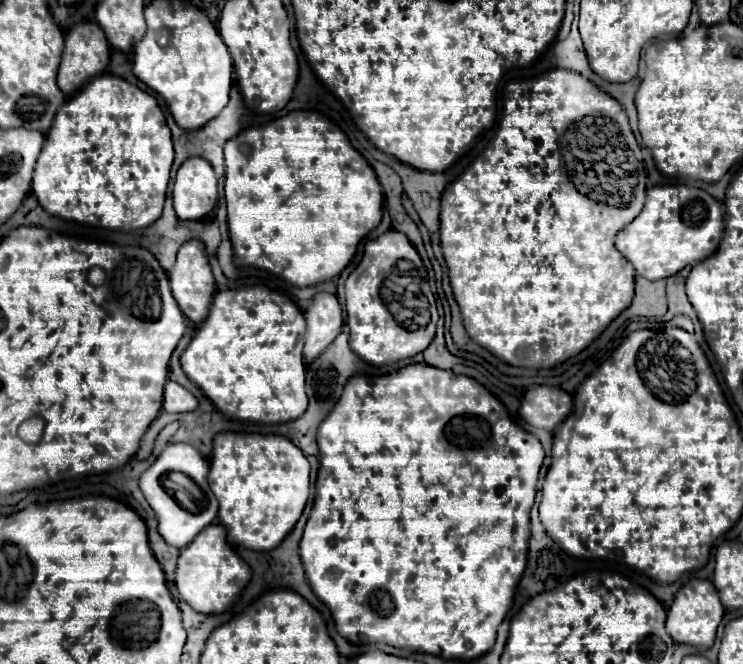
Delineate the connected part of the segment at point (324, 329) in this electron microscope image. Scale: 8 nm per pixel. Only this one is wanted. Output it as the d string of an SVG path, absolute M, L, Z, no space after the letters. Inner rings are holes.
M317 292L305 310L305 320L307 332L303 356L307 362L313 362L343 328L343 314L335 294Z

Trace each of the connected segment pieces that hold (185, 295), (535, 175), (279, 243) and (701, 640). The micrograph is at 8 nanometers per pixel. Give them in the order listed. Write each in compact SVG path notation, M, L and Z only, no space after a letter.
M195 238L187 240L179 248L177 262L175 262L175 268L169 276L169 280L171 280L173 296L179 304L179 308L183 310L183 314L195 324L203 322L207 312L209 312L209 304L213 300L213 294L215 294L215 280L213 280L211 266L209 266L209 260L207 260L207 254L205 254L205 244L201 240L195 240Z
M555 68L551 72L547 72L545 76L537 78L537 80L529 80L529 82L521 82L517 84L513 90L507 91L509 95L505 101L505 110L503 110L503 118L499 122L499 132L493 140L493 144L489 146L489 150L485 152L485 158L475 160L465 172L445 188L443 196L441 196L441 250L449 268L449 280L451 280L451 288L455 294L455 300L461 308L461 316L463 316L463 324L467 334L483 348L487 348L493 356L497 356L499 360L511 364L511 366L525 366L525 368L553 368L555 364L561 364L573 356L577 356L581 350L585 350L609 324L613 318L617 318L633 300L633 280L635 280L635 268L631 266L631 262L615 248L615 236L617 232L629 224L643 208L643 196L641 192L633 196L631 204L625 208L615 208L609 204L601 204L601 202L593 202L587 196L579 194L577 188L571 184L566 170L561 168L561 154L559 154L559 134L563 134L569 124L581 120L583 116L607 116L611 120L615 120L621 128L625 136L633 136L629 122L627 122L627 114L621 108L621 104L611 98L609 94L605 94L603 90L599 90L591 80L583 78L577 72L571 70L561 70Z
M289 112L281 118L271 120L261 127L252 127L239 132L235 138L231 138L225 144L225 198L227 198L227 212L229 212L229 234L233 244L233 260L237 266L257 266L265 268L279 278L295 284L295 286L313 286L325 280L331 280L341 274L341 270L351 262L351 258L357 252L357 244L381 222L381 208L383 208L383 192L381 184L369 166L369 162L351 146L349 138L343 134L341 128L331 120L317 112Z
M691 578L677 594L675 600L667 612L667 632L677 644L691 644L699 648L711 648L715 642L717 626L723 618L723 604L717 596L717 590L713 588L711 580Z

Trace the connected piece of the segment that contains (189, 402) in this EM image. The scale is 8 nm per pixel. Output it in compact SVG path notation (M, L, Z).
M169 380L165 384L165 400L163 400L163 410L167 412L191 412L197 408L197 398L183 388L181 384Z

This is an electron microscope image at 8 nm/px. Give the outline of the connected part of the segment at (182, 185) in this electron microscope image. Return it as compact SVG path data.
M205 158L181 164L173 186L173 206L181 220L201 220L217 204L217 178Z

